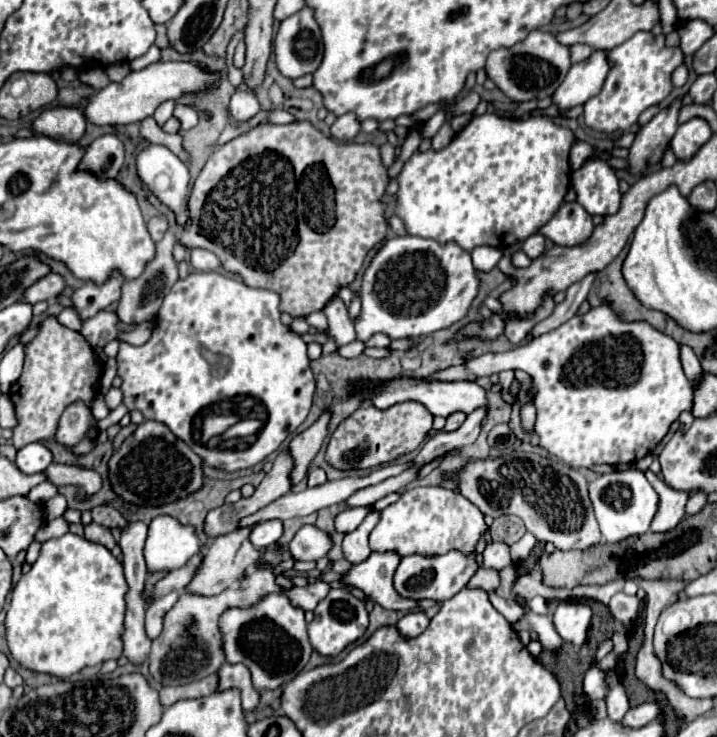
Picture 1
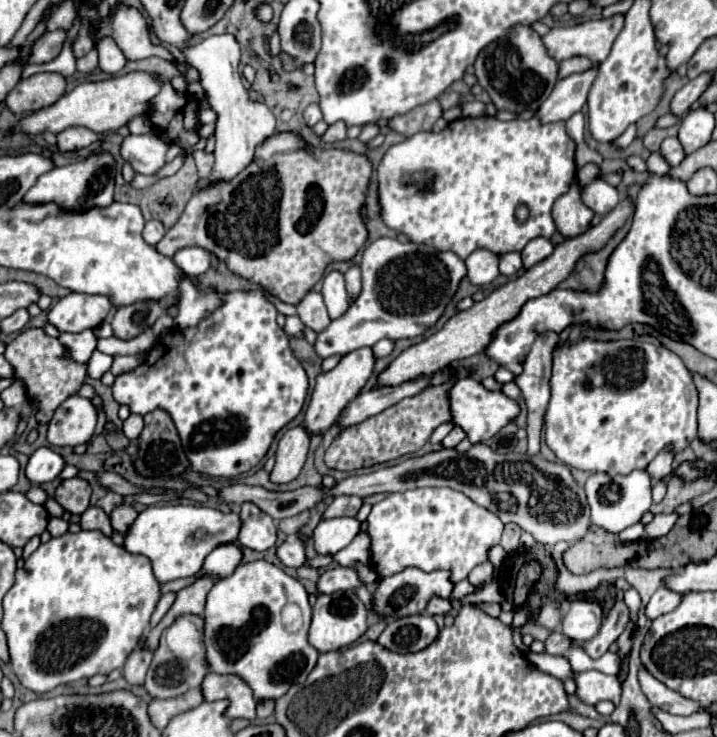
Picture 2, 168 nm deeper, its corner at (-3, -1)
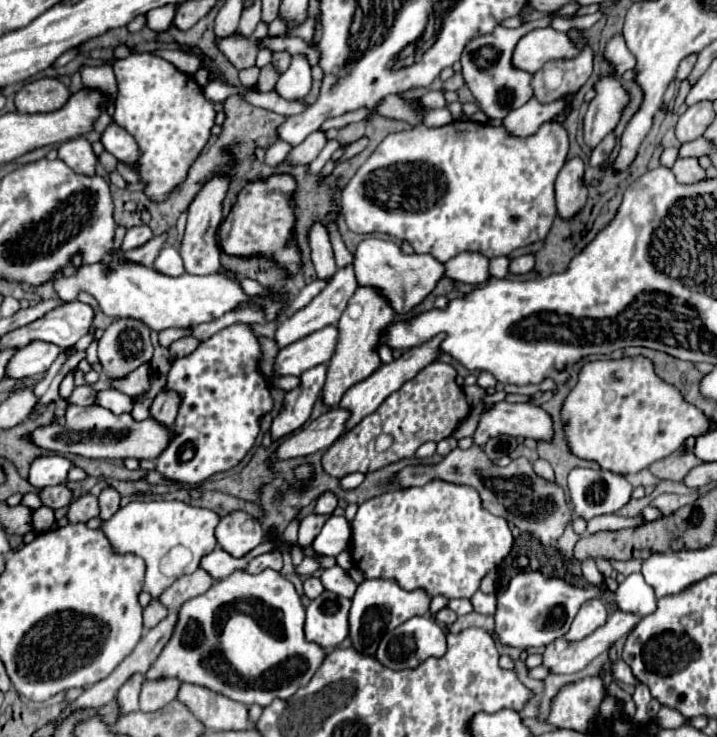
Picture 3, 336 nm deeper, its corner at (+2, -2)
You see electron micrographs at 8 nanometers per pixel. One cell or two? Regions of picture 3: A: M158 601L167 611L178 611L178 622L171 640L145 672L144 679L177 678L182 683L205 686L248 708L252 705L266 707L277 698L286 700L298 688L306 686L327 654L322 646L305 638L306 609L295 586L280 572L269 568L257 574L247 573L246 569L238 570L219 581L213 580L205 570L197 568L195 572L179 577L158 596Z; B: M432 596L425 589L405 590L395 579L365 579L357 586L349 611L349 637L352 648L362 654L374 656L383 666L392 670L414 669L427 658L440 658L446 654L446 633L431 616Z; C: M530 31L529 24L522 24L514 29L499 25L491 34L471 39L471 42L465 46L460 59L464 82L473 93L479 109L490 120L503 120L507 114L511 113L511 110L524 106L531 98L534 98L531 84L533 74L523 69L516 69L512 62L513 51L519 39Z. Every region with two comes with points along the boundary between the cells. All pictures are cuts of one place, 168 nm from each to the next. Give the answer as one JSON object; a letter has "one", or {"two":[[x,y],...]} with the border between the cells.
{"A":{"two":[[215,582],[202,593],[187,599],[178,610]]},"B":{"two":[[430,615],[414,615],[386,632],[377,641],[374,655]]},"C":"one"}

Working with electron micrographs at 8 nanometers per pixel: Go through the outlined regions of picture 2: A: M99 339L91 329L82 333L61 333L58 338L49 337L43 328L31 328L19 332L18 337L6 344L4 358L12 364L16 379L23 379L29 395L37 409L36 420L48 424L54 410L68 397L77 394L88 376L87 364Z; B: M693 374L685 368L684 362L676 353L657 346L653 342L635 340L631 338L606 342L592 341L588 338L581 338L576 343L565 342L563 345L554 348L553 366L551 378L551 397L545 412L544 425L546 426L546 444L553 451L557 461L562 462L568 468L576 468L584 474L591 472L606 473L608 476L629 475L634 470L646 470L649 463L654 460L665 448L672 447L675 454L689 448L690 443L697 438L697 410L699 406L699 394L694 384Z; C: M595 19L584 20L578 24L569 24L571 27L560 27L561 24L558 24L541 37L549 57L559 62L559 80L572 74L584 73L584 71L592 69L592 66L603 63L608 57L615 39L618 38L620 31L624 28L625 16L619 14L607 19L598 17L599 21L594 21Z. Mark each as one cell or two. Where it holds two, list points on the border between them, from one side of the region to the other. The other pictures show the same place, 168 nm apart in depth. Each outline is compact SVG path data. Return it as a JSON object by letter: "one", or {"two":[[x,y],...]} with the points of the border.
{"A":{"two":[[58,338],[57,341],[63,349],[65,356],[77,363],[86,364]]},"B":"one","C":{"two":[[559,62],[573,56],[585,56],[593,65]]}}

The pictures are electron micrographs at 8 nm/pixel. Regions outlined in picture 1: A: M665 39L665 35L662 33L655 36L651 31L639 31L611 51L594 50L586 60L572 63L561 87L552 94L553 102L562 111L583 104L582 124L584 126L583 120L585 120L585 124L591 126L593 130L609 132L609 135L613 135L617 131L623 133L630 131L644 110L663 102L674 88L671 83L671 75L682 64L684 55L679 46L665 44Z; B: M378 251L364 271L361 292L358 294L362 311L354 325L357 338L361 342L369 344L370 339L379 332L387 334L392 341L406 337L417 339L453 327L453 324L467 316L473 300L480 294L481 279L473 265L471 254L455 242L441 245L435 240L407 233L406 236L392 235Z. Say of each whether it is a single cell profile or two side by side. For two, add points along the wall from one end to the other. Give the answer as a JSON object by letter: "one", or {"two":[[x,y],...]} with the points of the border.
{"A":{"two":[[609,51],[607,55],[609,68],[604,81],[598,92],[584,104]]},"B":"one"}

